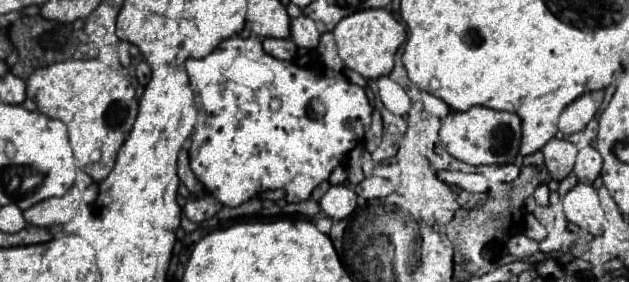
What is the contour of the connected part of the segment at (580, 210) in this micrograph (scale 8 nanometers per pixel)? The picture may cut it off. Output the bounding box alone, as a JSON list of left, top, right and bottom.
[563,183,605,235]

